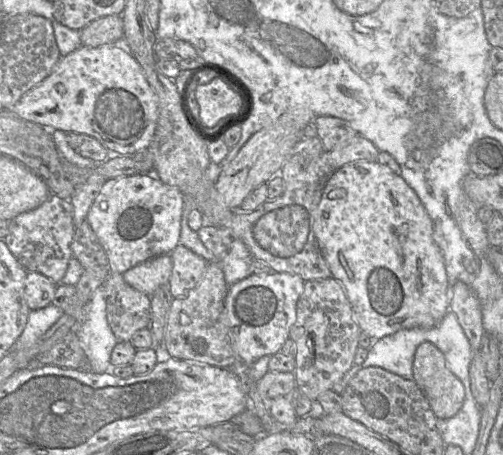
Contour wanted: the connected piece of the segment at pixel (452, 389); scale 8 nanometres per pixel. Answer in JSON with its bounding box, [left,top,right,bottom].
[413,342,465,419]

